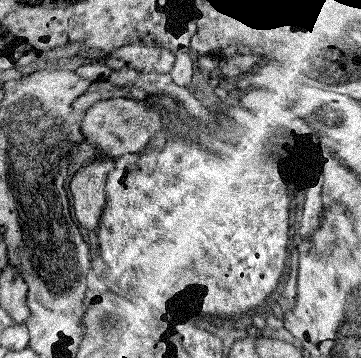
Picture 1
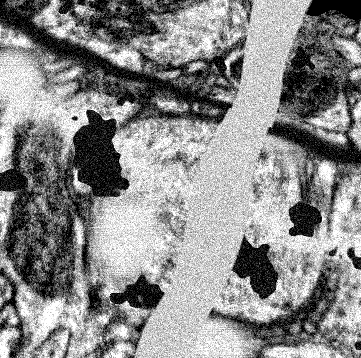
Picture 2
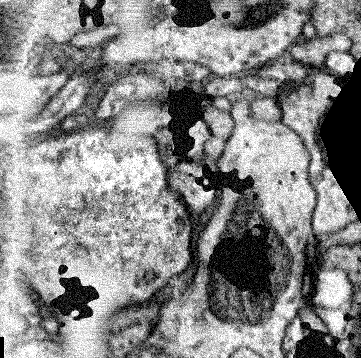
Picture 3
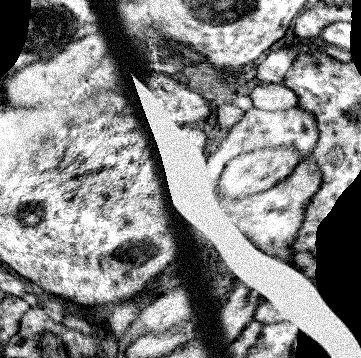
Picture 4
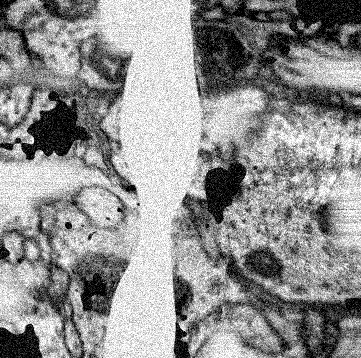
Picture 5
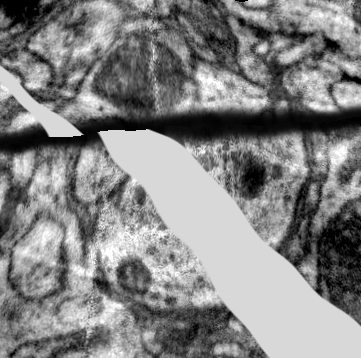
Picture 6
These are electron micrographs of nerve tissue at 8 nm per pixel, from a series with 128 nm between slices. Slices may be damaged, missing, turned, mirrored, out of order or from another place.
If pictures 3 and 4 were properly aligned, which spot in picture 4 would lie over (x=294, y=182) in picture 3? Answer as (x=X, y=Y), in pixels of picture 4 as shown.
(x=300, y=161)

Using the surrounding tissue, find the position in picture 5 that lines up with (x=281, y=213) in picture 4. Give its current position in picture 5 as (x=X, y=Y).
(x=48, y=223)

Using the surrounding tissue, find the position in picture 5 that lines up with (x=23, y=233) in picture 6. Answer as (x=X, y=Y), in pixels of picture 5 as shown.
(x=97, y=218)

